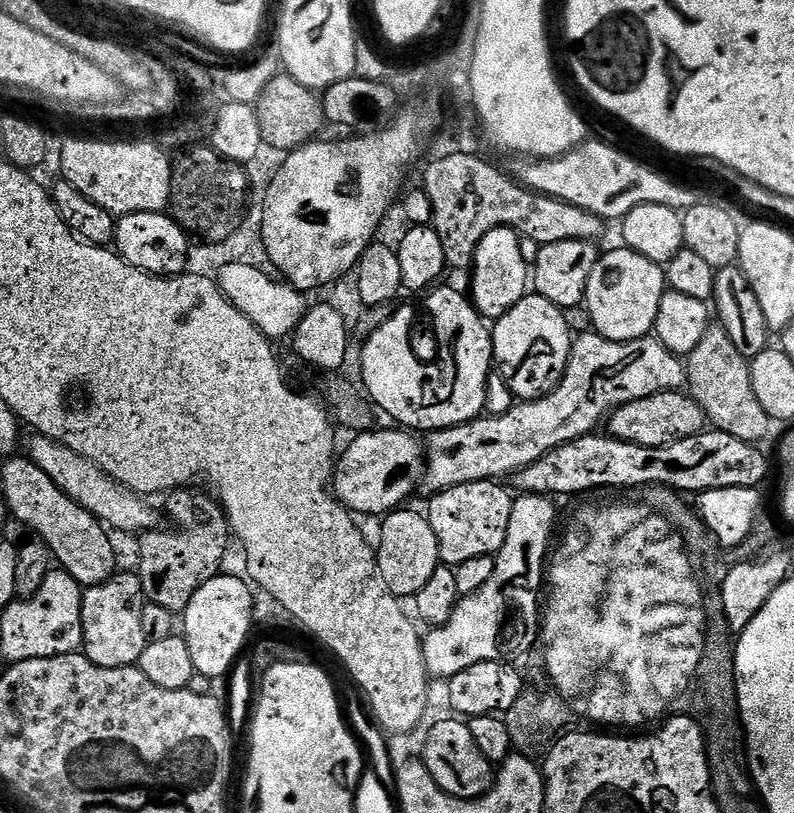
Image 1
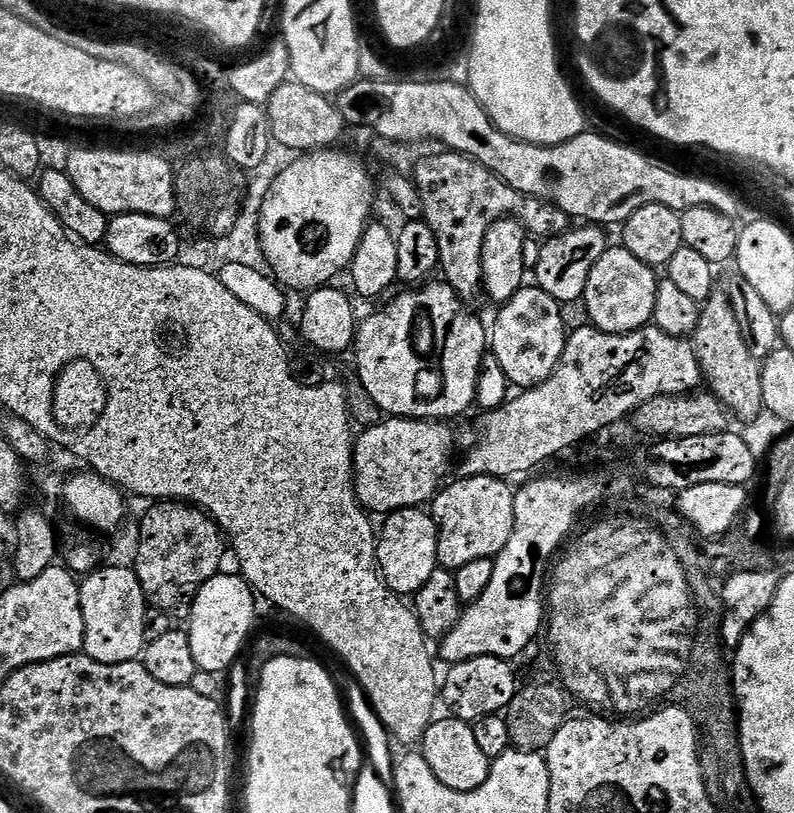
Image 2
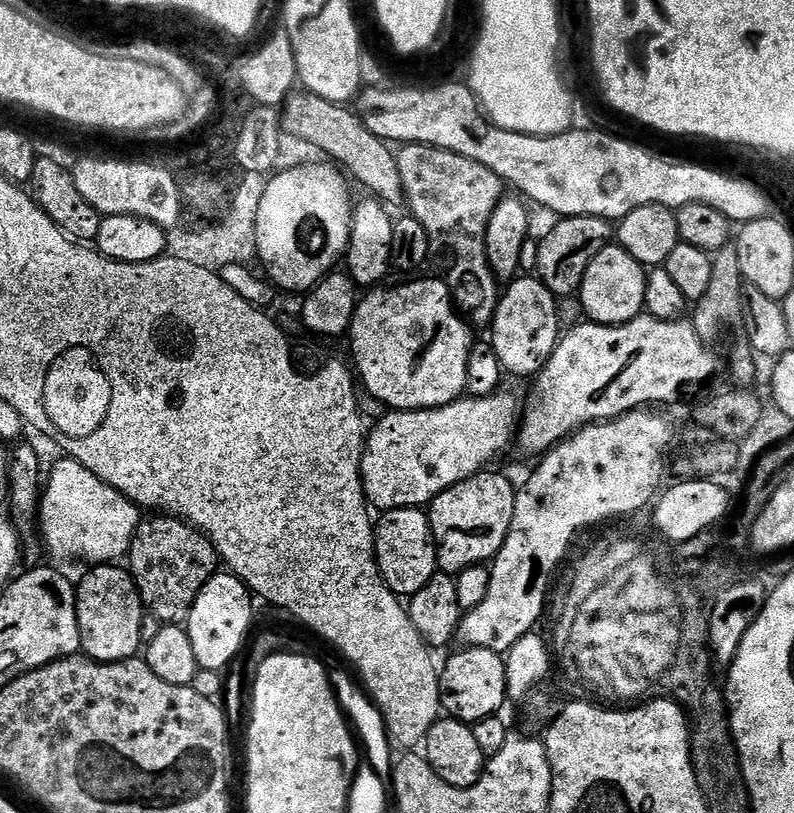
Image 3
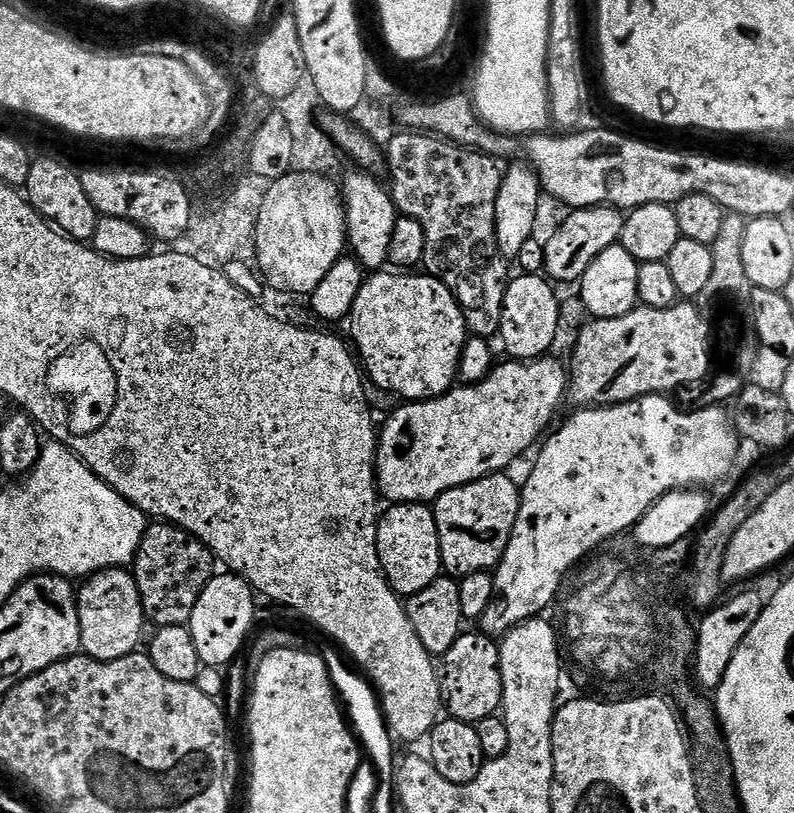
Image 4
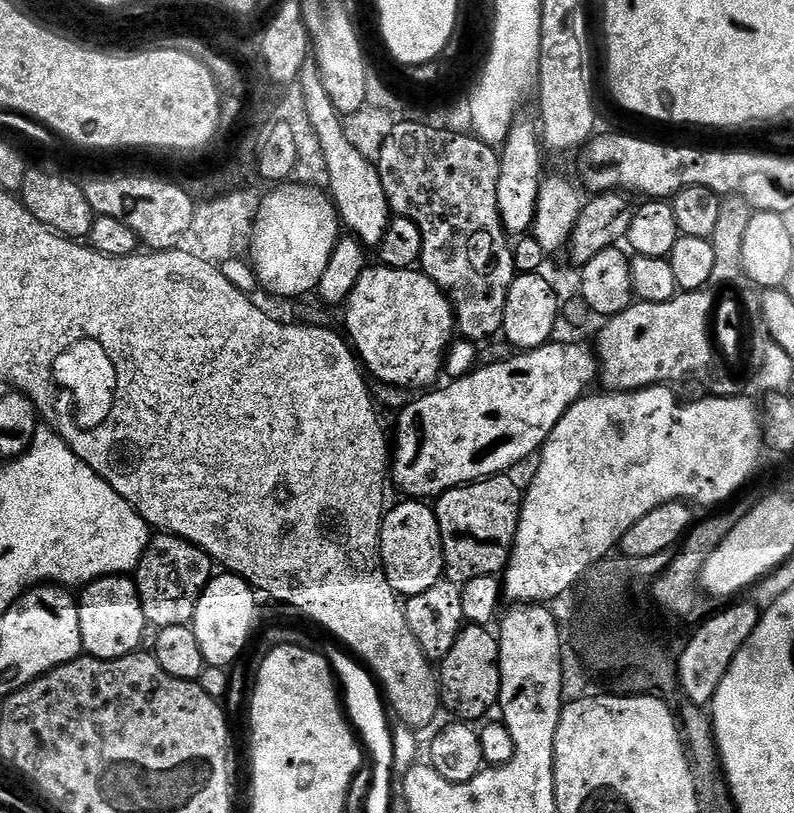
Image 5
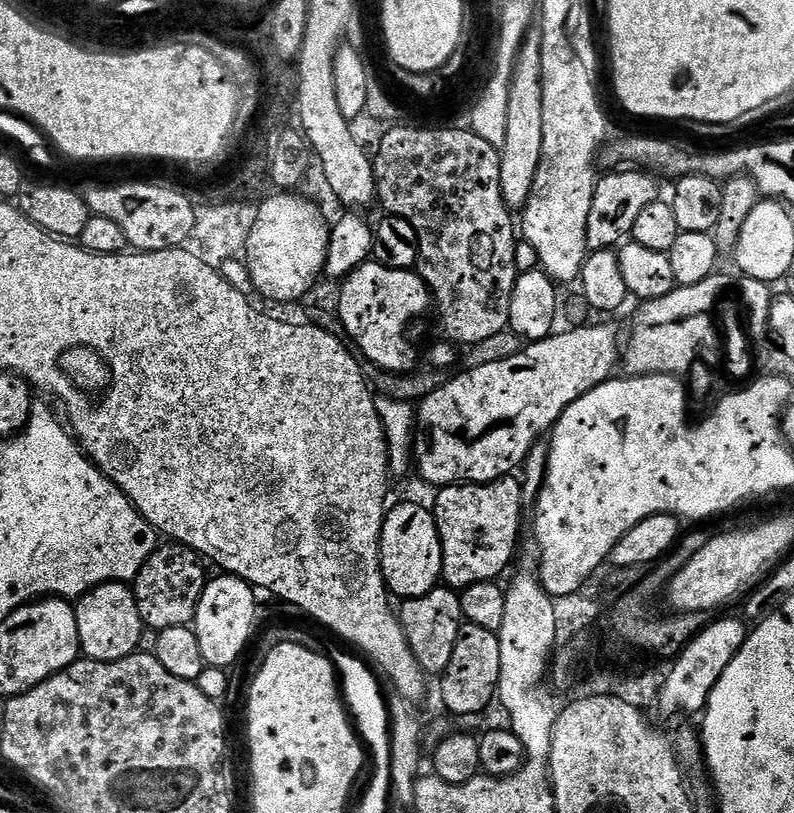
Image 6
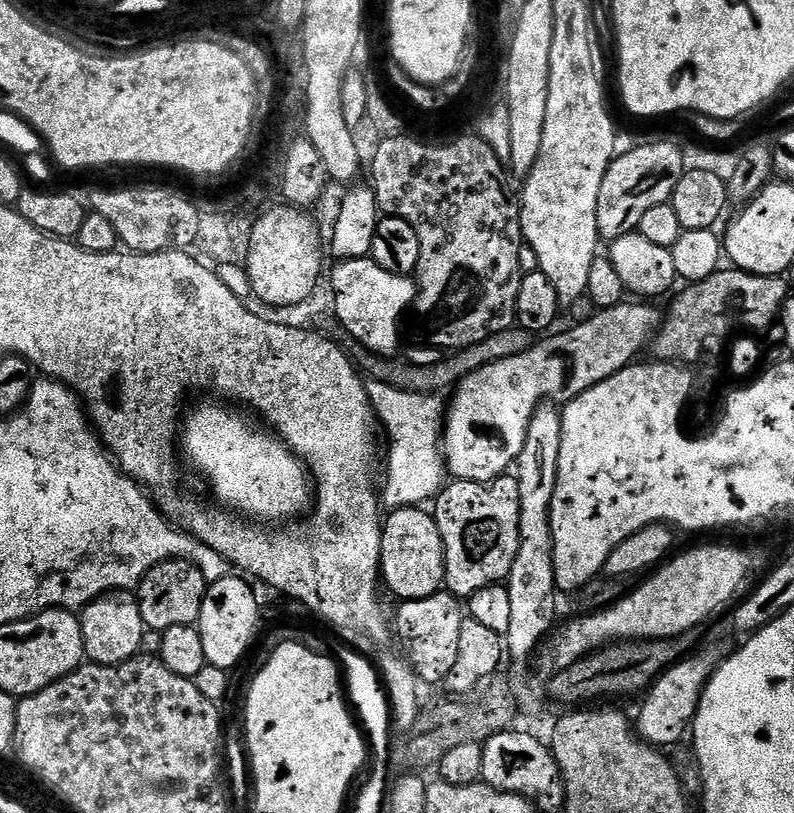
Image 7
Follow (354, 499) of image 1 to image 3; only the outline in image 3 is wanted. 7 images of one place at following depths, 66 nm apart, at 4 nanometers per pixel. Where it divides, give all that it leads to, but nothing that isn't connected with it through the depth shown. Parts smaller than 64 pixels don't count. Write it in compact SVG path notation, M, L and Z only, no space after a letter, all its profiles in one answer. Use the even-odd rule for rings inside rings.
M501 390L495 392L492 396L474 396L471 398L461 398L450 402L441 408L423 408L417 412L397 412L395 410L389 411L387 415L381 417L380 420L375 421L374 429L369 431L366 436L366 443L364 446L364 461L362 462L362 470L360 473L364 476L364 495L368 497L369 505L373 509L391 510L393 508L420 508L421 506L431 505L432 500L438 495L442 494L450 486L454 486L458 482L462 482L466 478L476 475L478 472L483 472L489 467L488 464L495 456L500 456L508 447L513 447L514 437L518 432L518 421L522 416L522 403L512 392ZM476 440L481 440L484 443L484 448L476 448Z

